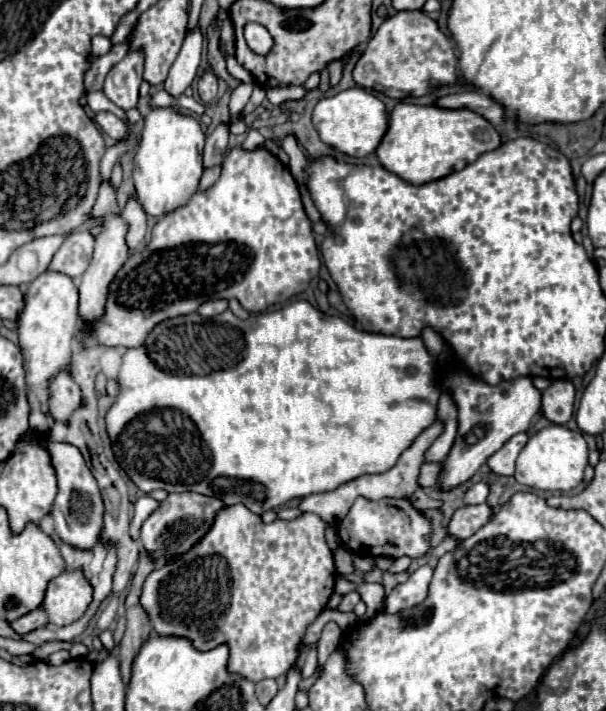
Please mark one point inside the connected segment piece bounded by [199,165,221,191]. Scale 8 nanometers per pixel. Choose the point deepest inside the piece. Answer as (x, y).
(211, 175)

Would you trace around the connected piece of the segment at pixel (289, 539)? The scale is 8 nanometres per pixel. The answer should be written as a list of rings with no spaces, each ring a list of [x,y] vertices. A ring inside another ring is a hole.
[[[245,505],[221,509],[209,533],[189,553],[175,559],[171,565],[155,569],[147,577],[141,605],[151,617],[155,633],[189,637],[201,651],[227,643],[231,649],[229,671],[255,683],[285,675],[299,655],[305,627],[325,609],[335,589],[337,571],[333,553],[325,543],[325,527],[327,523],[313,513],[303,513],[293,521],[277,519],[267,525]]]

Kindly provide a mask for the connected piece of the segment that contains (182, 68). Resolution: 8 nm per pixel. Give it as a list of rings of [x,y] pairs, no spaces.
[[[199,25],[191,31],[187,31],[183,47],[169,71],[169,77],[165,81],[165,89],[171,95],[181,95],[195,79],[197,69],[199,69],[199,61],[201,61],[201,45],[203,45],[203,35]]]

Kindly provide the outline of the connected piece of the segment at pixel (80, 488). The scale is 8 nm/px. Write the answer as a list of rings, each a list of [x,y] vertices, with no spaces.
[[[49,437],[39,439],[39,443],[49,451],[51,465],[55,469],[59,485],[59,507],[51,509],[51,517],[55,519],[55,533],[73,547],[93,549],[99,543],[99,533],[103,529],[103,499],[95,477],[85,465],[81,451],[71,443],[51,441]]]

